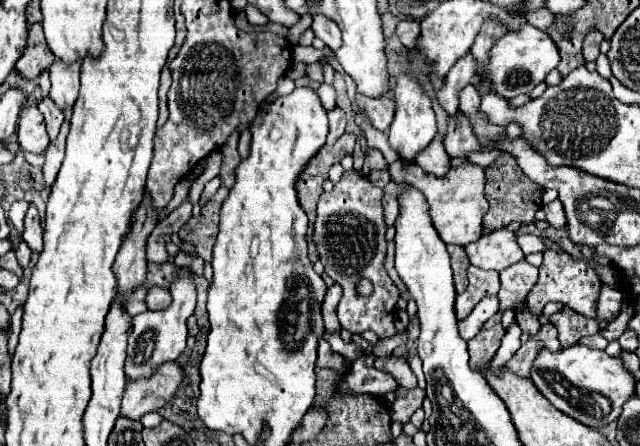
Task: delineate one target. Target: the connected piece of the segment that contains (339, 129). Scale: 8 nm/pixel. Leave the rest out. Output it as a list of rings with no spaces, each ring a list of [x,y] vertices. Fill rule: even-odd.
[[[336,107],[328,111],[328,119],[330,119],[330,133],[328,133],[326,143],[331,145],[334,141],[338,141],[338,137],[342,137],[344,127],[346,127],[346,117],[344,117],[344,111]]]

